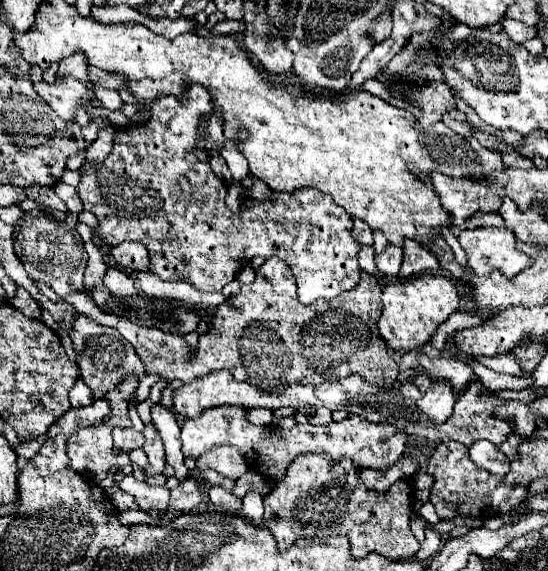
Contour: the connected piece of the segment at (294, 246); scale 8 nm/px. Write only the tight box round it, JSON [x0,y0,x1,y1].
[77,85,361,305]

